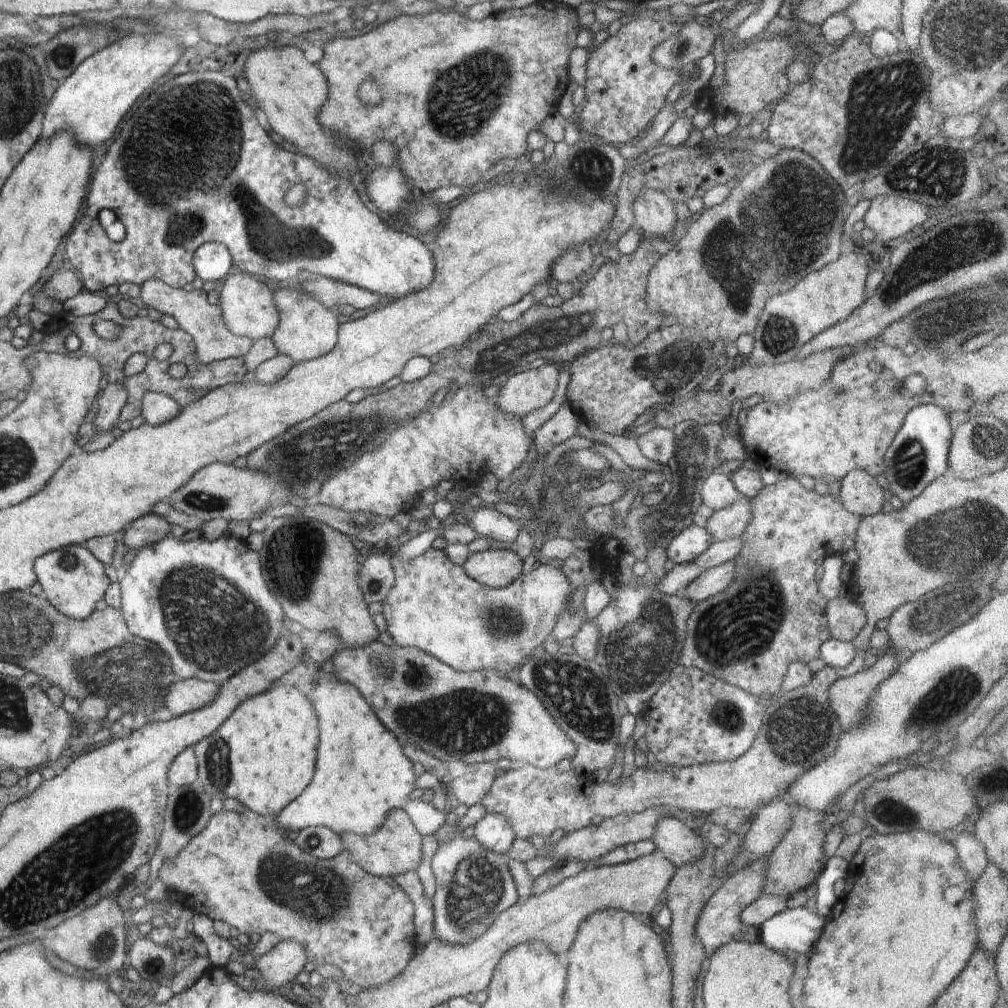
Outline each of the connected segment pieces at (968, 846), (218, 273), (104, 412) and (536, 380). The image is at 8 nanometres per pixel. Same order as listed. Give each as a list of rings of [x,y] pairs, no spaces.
[[[962,832],[957,836],[958,840],[954,842],[958,853],[958,858],[961,860],[961,865],[968,872],[973,882],[984,872],[984,869],[990,863],[986,848],[982,842],[976,838],[976,834],[970,832]]]
[[[219,242],[201,244],[193,254],[194,276],[216,282],[226,277],[233,262],[228,248]]]
[[[110,384],[104,388],[104,392],[98,397],[98,412],[92,422],[96,426],[96,435],[102,435],[116,427],[119,414],[126,404],[127,394],[122,384]]]
[[[546,363],[536,370],[510,376],[496,398],[497,406],[503,413],[520,418],[542,408],[555,396],[560,370],[557,364]]]

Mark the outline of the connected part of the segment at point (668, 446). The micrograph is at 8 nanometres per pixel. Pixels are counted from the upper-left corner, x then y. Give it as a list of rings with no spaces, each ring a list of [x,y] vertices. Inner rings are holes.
[[[655,427],[636,440],[642,455],[647,460],[660,465],[666,465],[671,460],[675,444],[675,435],[672,429]]]

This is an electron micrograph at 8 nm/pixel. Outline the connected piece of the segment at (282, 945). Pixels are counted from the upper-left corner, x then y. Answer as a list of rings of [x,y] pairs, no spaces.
[[[280,940],[267,954],[253,962],[263,976],[258,987],[275,991],[281,985],[295,982],[306,963],[307,955],[297,941]]]

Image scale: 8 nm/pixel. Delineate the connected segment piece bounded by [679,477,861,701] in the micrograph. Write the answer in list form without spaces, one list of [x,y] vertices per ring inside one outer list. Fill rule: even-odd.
[[[794,478],[763,486],[760,493],[750,500],[753,516],[742,534],[744,545],[735,560],[736,578],[723,593],[702,600],[686,622],[687,636],[679,663],[696,667],[728,684],[742,688],[758,698],[771,701],[780,694],[780,687],[788,664],[800,661],[808,663],[820,657],[820,648],[831,638],[826,619],[829,602],[821,593],[816,578],[816,559],[828,558],[832,554],[844,554],[854,549],[856,531],[861,516],[846,512],[840,502],[840,495],[820,496],[815,490],[806,490]],[[752,600],[764,600],[766,610],[750,606]]]

